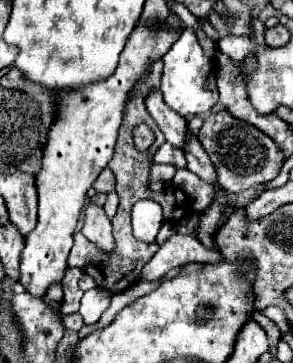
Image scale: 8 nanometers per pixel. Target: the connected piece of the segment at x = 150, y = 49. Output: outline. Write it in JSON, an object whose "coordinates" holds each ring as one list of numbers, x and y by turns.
{"coordinates":[[147,21,147,23,137,23,137,27,133,29,121,57,119,57,119,65,115,69,115,73,111,77,107,77,105,81,99,83,91,83,79,91,59,91,59,117,55,119,55,125,51,127,49,133,49,141,43,153,43,167,37,175,37,191,39,191,39,221,37,227,25,237,27,245,21,253,21,283,27,287,27,291,31,295,45,295,45,291,49,289,51,283,57,283,63,279,65,269,67,269,67,255,71,251,73,245,73,231,77,225,77,219,87,203,87,191,93,187,95,179,99,177,99,173,107,167,107,163,113,157,113,149,115,149,115,141,117,141,117,129,121,125,123,119,123,105,135,85,135,81,143,75,143,71,149,69,151,61,157,61,159,57,163,57,169,47,177,41,177,37,181,35,181,31,171,29,167,23,159,25,155,21]]}

